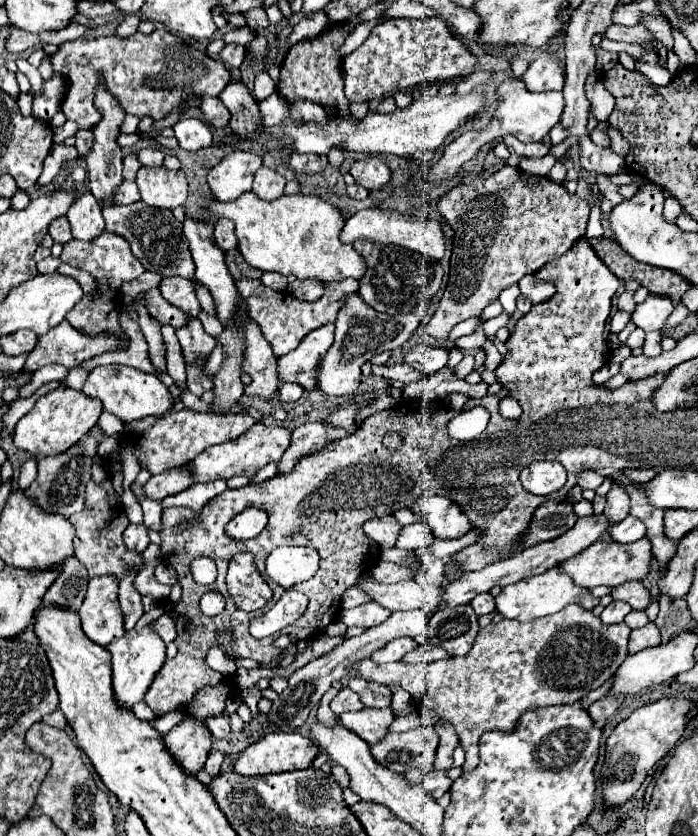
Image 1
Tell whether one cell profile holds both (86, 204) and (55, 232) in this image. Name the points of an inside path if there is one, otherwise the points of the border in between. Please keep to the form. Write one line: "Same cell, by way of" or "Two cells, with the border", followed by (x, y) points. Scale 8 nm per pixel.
Two cells, with the border (66, 215), (68, 222), (70, 222), (73, 239)

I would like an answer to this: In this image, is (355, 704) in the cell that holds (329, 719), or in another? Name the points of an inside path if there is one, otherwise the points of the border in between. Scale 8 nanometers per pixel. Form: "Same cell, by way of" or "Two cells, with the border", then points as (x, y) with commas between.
Two cells, with the border (339, 691), (330, 702), (332, 712), (339, 717)

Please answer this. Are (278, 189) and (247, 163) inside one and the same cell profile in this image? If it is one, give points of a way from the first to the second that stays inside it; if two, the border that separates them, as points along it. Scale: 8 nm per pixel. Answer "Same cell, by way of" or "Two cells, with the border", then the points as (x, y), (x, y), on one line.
Two cells, with the border (251, 191), (253, 186), (254, 174), (263, 166)

